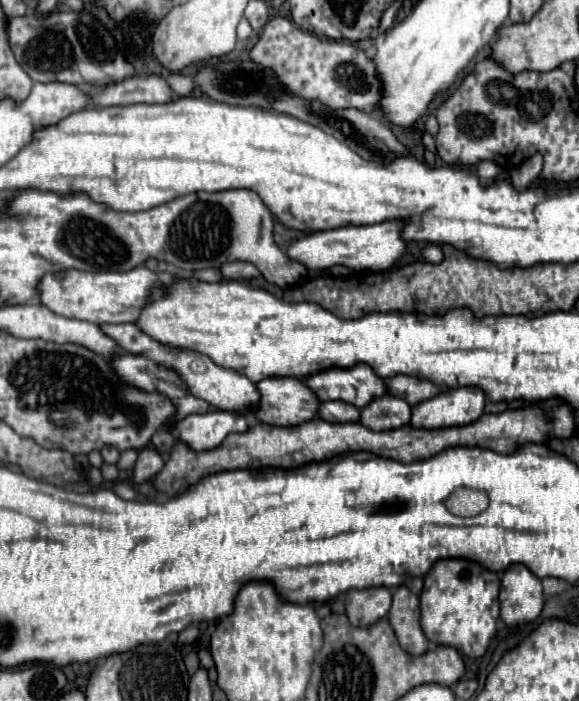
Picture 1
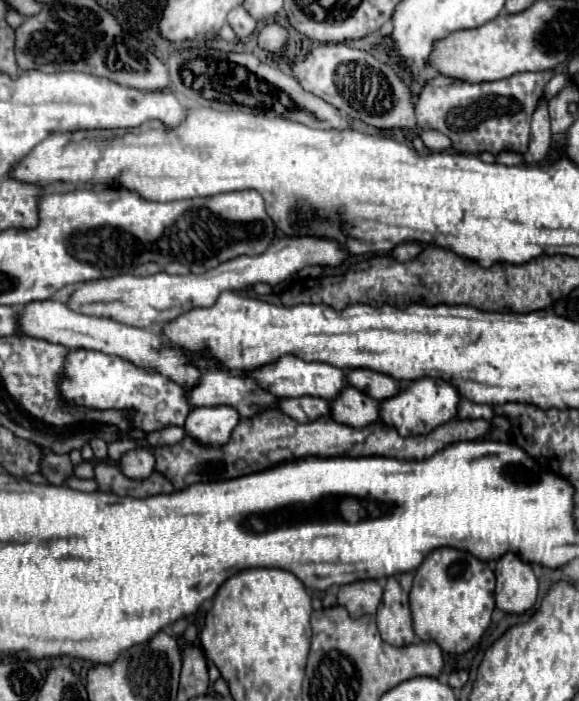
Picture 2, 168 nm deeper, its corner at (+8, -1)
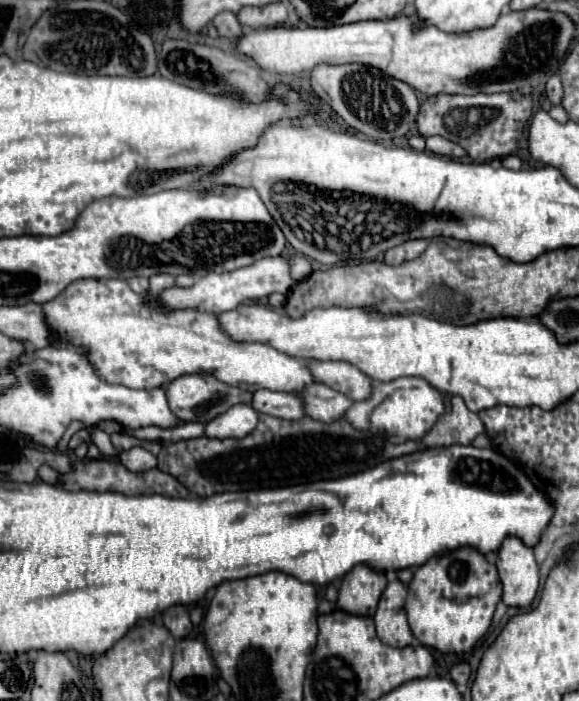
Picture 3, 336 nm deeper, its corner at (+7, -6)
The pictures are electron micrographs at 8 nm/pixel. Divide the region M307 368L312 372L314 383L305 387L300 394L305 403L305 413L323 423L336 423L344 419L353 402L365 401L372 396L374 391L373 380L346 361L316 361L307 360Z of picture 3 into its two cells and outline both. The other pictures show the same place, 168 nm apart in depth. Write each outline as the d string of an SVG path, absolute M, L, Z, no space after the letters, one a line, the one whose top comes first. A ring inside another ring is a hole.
M307 360L306 364L316 382L328 385L354 402L365 401L373 394L373 380L351 363Z
M316 381L305 387L300 397L304 400L306 415L327 424L344 419L354 402L343 393Z

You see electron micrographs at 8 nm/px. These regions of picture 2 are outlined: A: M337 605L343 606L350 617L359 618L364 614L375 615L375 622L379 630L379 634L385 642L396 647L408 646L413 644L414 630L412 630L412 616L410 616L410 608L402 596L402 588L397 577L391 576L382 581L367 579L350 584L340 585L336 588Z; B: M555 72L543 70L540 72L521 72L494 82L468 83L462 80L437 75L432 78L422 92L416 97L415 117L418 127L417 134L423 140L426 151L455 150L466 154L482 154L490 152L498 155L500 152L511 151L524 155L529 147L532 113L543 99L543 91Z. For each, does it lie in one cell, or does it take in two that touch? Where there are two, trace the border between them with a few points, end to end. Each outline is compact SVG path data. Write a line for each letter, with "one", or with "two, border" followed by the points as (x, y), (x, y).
A: two, border (383, 582), (381, 600), (375, 614)
B: two, border (418, 130), (436, 129), (450, 140), (452, 149)

